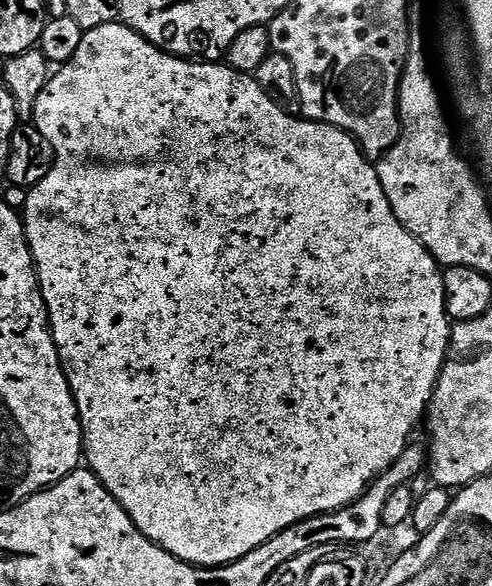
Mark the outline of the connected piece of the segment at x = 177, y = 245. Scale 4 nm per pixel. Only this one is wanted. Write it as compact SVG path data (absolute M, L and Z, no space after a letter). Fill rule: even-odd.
M120 20L85 30L79 51L75 51L68 65L60 66L48 78L45 89L35 99L31 121L53 149L53 166L47 179L27 192L23 208L25 242L29 245L33 263L37 267L37 283L41 287L41 298L45 300L45 310L49 312L49 330L53 333L53 342L65 369L65 378L69 380L73 400L77 403L84 460L107 487L107 491L115 495L123 511L131 515L135 527L139 527L147 539L187 563L216 567L230 565L243 559L243 555L251 555L255 547L263 547L263 543L287 531L287 527L336 509L345 509L352 501L359 500L381 473L392 467L403 451L409 448L409 436L416 431L420 421L422 424L426 420L441 369L451 353L451 318L445 311L442 266L425 250L423 243L419 243L419 239L411 236L399 223L399 219L395 219L395 211L391 211L391 203L387 203L383 183L379 183L376 164L361 152L357 140L334 125L322 125L320 121L298 119L285 113L278 105L271 103L267 95L263 95L263 87L259 87L256 76L237 73L224 63L198 63L193 59L165 53Z

